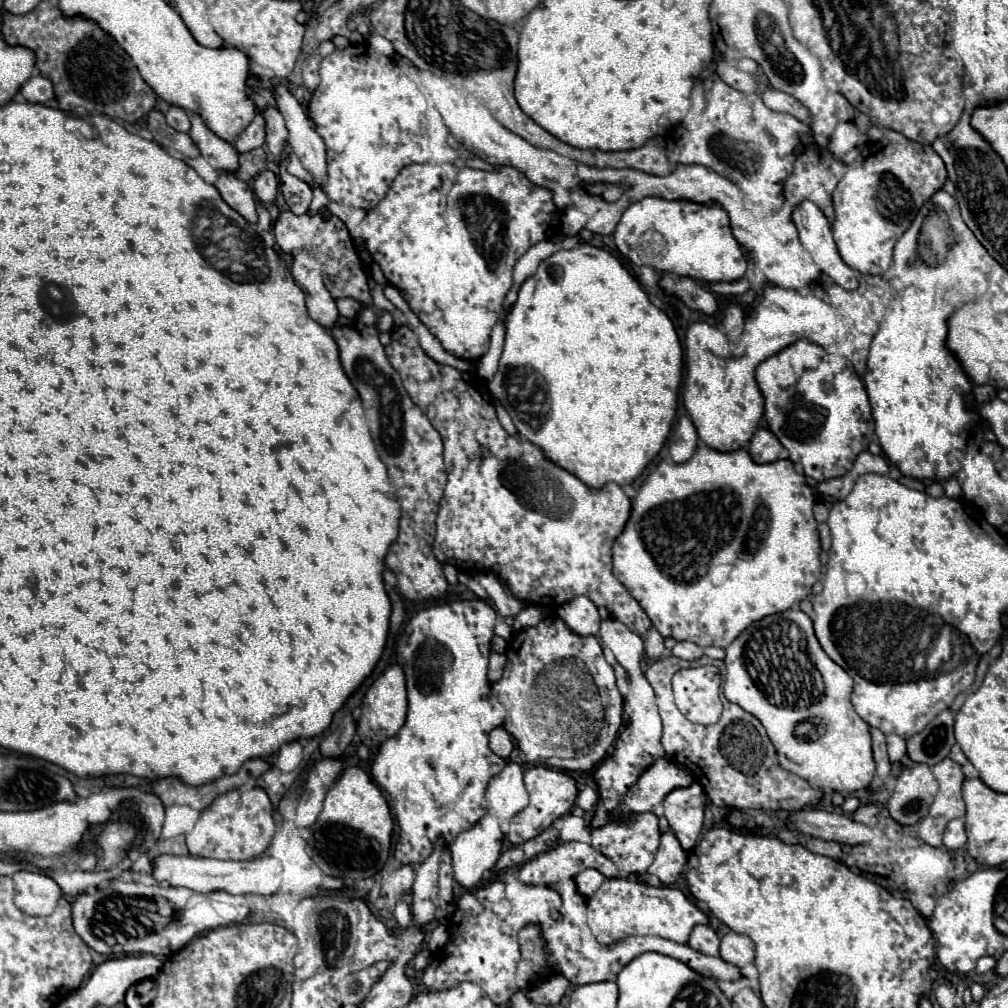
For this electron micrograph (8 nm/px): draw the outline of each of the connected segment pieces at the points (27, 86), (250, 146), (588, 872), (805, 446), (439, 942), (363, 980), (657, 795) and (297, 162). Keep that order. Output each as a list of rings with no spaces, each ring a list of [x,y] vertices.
[[[34,74],[32,78],[28,78],[22,88],[20,94],[28,100],[28,102],[48,102],[54,98],[52,92],[52,82],[40,74]]]
[[[260,114],[254,116],[254,120],[246,126],[246,130],[242,130],[242,134],[236,138],[234,142],[234,148],[238,152],[248,152],[248,150],[254,150],[258,146],[264,144],[264,118]]]
[[[586,868],[586,870],[582,870],[582,872],[574,878],[578,892],[580,892],[582,896],[586,896],[586,898],[590,898],[604,880],[606,880],[606,876],[604,876],[602,872],[594,870],[594,868]]]
[[[802,338],[780,350],[778,354],[766,358],[756,370],[756,382],[764,396],[764,416],[768,420],[768,430],[790,452],[790,460],[802,464],[806,476],[822,482],[828,478],[842,476],[852,468],[852,462],[858,456],[858,452],[866,448],[864,440],[872,436],[874,424],[866,388],[856,370],[850,368],[848,358],[836,354],[834,362],[834,356],[830,352]]]
[[[438,924],[434,930],[432,930],[432,934],[430,934],[430,942],[428,942],[428,948],[430,950],[438,950],[438,948],[442,948],[446,942],[448,942],[448,928],[444,926],[444,924]]]
[[[388,960],[376,962],[360,972],[354,972],[354,974],[348,974],[346,978],[342,978],[338,982],[342,1002],[344,1004],[362,1004],[364,998],[370,994],[374,982],[378,982],[378,978],[388,970],[388,966],[390,966]]]
[[[656,758],[656,762],[644,770],[638,782],[628,790],[618,814],[628,816],[630,812],[650,812],[658,806],[670,790],[678,786],[690,786],[694,780],[690,772],[672,760]]]
[[[284,84],[274,86],[274,96],[276,96],[276,106],[278,106],[280,114],[286,120],[288,144],[292,146],[287,171],[310,184],[313,190],[313,198],[307,213],[313,216],[317,213],[317,210],[326,205],[325,201],[329,199],[326,192],[322,190],[322,184],[324,184],[327,174],[326,146],[324,146],[322,138],[316,134],[316,130],[313,128],[313,122],[308,117],[305,107],[292,96],[292,92]]]

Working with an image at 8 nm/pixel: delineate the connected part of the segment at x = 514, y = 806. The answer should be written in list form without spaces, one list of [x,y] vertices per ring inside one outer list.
[[[508,762],[504,770],[488,782],[488,812],[498,820],[508,820],[528,806],[528,794],[522,782],[522,774],[524,770],[520,768],[520,764]]]

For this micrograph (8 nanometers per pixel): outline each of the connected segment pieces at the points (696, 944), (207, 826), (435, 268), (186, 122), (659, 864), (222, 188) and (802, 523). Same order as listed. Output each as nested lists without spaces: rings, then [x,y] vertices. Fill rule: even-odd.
[[[698,924],[694,926],[690,938],[688,938],[688,946],[694,948],[694,950],[700,950],[704,954],[710,954],[710,956],[718,956],[718,944],[720,944],[720,938],[716,936],[714,928],[710,924]]]
[[[262,788],[248,792],[232,790],[214,800],[212,806],[200,812],[196,826],[186,834],[186,846],[190,854],[222,858],[222,860],[250,860],[262,856],[274,836],[276,822],[272,818],[272,804]]]
[[[410,164],[396,176],[396,180],[392,182],[388,194],[380,200],[380,204],[364,216],[364,220],[360,224],[360,238],[366,246],[366,250],[370,252],[373,261],[380,266],[387,282],[392,284],[394,288],[398,288],[402,298],[406,298],[410,310],[418,314],[418,318],[432,330],[432,334],[442,342],[442,346],[454,356],[460,356],[466,360],[478,360],[488,350],[492,326],[504,318],[504,298],[506,298],[508,290],[512,288],[512,268],[514,268],[516,260],[534,242],[540,242],[544,238],[546,226],[548,226],[554,212],[556,212],[556,206],[552,202],[552,192],[548,188],[542,188],[542,186],[528,182],[524,178],[524,174],[512,166],[502,166],[496,172],[484,172],[484,170],[474,170],[468,166],[456,168],[454,164],[448,164],[448,166],[446,164]],[[464,208],[484,208],[484,220],[480,224],[470,224],[468,218],[464,220],[464,212],[462,212]]]
[[[170,106],[170,110],[166,112],[166,122],[180,132],[188,132],[190,130],[190,112],[184,110],[182,106]]]
[[[672,832],[662,834],[660,848],[648,874],[658,876],[664,885],[673,885],[684,872],[686,866],[686,852],[682,850],[680,842]]]
[[[222,172],[214,186],[222,194],[224,202],[228,206],[232,206],[234,210],[238,210],[249,223],[258,221],[255,194],[244,180],[240,180],[228,172]]]
[[[700,442],[690,460],[686,460],[682,464],[660,462],[658,468],[644,480],[638,494],[632,498],[630,518],[626,520],[626,526],[624,526],[622,534],[616,538],[618,544],[620,544],[620,558],[612,560],[614,576],[640,602],[640,606],[644,608],[644,612],[652,620],[652,626],[664,638],[690,640],[690,642],[694,642],[694,644],[698,644],[702,648],[704,646],[726,648],[752,622],[756,622],[756,620],[760,620],[764,616],[776,614],[776,612],[784,612],[784,610],[792,608],[796,602],[800,602],[802,598],[810,596],[812,584],[820,578],[821,574],[820,553],[822,549],[820,542],[818,542],[818,532],[816,532],[818,522],[814,518],[814,504],[813,490],[804,482],[802,474],[794,472],[790,460],[776,460],[776,462],[770,462],[770,464],[756,464],[746,450],[718,452],[718,450],[714,450],[714,448]],[[700,558],[708,558],[708,570],[706,572],[700,572]]]

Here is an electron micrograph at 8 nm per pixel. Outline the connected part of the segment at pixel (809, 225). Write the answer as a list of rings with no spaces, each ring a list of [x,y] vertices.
[[[806,200],[794,208],[792,222],[798,228],[802,246],[810,252],[818,268],[838,286],[846,290],[858,288],[858,274],[848,264],[842,262],[836,244],[832,240],[830,222],[822,214],[822,210],[814,202]]]

